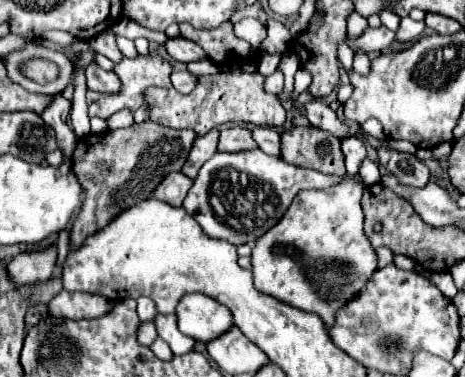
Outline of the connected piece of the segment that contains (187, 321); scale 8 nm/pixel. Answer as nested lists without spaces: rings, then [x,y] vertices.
[[[202,293],[184,295],[176,307],[176,317],[178,329],[184,335],[204,343],[232,327],[230,311],[216,299]]]

